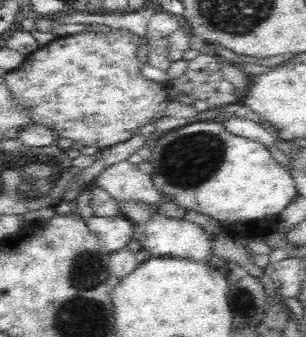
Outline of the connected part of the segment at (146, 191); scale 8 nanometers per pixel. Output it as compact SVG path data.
M130 159L106 167L95 178L94 185L108 191L116 201L149 203L158 209L164 195L155 188L151 175L138 169Z

